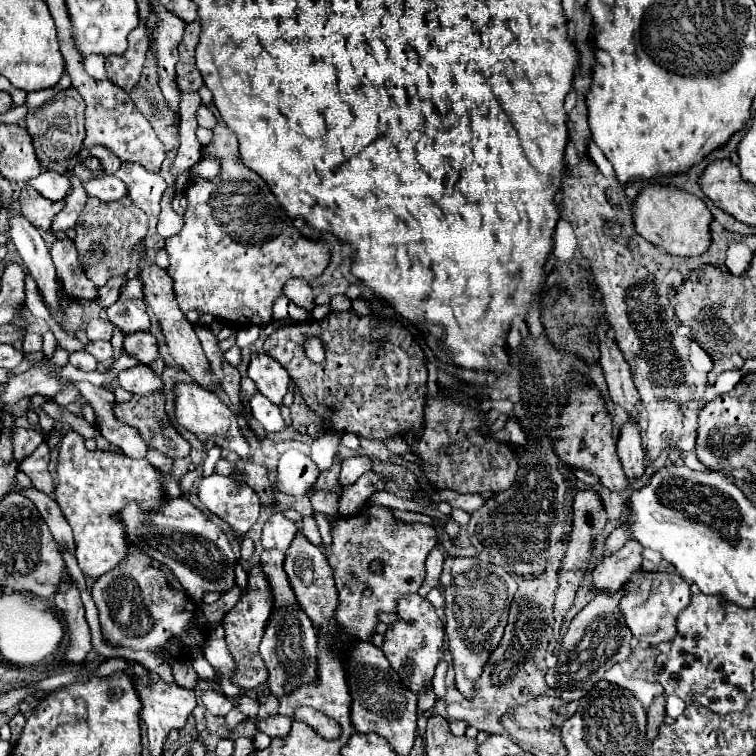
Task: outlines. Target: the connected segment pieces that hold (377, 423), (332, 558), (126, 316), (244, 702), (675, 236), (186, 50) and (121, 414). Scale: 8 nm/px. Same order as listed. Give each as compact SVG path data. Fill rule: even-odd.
M354 311L328 313L324 319L308 319L304 323L288 323L278 327L264 341L264 353L276 359L292 377L296 387L300 389L304 403L322 419L326 425L326 409L334 409L328 413L330 429L354 433L372 441L386 441L394 437L404 437L414 433L414 439L420 437L420 427L424 425L424 405L426 405L426 363L420 345L410 339L410 333L404 327L396 327L398 321L390 321L384 317L358 315ZM310 337L318 337L324 343L326 361L322 365L314 365L304 353L304 343Z
M366 505L360 515L338 519L332 527L332 547L326 553L338 589L336 621L348 643L372 641L380 611L396 613L398 597L418 593L426 575L426 557L436 547L436 529L420 523L398 523L386 507ZM372 561L384 563L382 573L372 573Z
M128 279L120 289L120 299L108 307L110 321L120 327L122 333L136 333L150 329L150 317L146 313L146 303L142 295L142 283L138 279Z
M242 695L240 699L230 699L230 701L232 701L234 707L236 707L238 711L242 711L246 717L250 717L250 719L256 719L256 717L258 717L258 701L256 701L254 697Z
M650 185L638 195L632 209L634 209L636 231L648 243L664 249L670 255L696 257L696 255L706 253L712 243L712 235L710 235L712 213L704 205L702 199L698 199L696 195L692 195L688 191L682 191L676 187Z
M188 23L184 31L184 39L180 43L180 61L176 65L176 83L180 91L198 91L204 81L200 77L200 71L196 69L196 45L198 45L198 35L200 35L200 23Z
M160 393L134 395L128 403L114 403L114 417L138 429L148 447L166 453L172 459L182 459L190 453L188 441L172 427Z

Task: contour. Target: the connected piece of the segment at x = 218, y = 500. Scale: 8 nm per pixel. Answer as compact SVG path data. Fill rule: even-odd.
M224 475L202 477L198 497L204 507L224 519L236 535L246 535L260 513L260 499L248 485L238 485Z

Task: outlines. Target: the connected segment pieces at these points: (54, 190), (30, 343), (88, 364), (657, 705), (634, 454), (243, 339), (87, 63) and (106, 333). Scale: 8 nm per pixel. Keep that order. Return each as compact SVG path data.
M44 171L40 173L36 179L28 181L42 197L50 199L50 201L62 201L66 197L66 193L70 191L70 181L66 175L58 175L52 171Z
M26 335L22 341L22 349L26 353L40 353L42 351L42 337L40 335Z
M86 351L70 353L70 363L72 363L74 367L82 369L82 371L94 371L96 365L98 365L98 361L96 361L90 353L86 353Z
M660 695L648 709L648 733L646 733L648 743L652 743L654 737L658 735L658 727L662 725L664 717L666 717L666 695Z
M626 421L620 429L620 439L616 445L618 459L630 481L634 481L644 473L644 451L642 451L640 431L642 431L640 425L636 425L634 421Z
M246 325L246 327L242 327L238 331L238 335L236 335L236 345L238 347L252 345L258 339L258 333L260 333L260 327L258 325Z
M88 55L88 57L84 59L84 67L86 67L86 71L88 71L94 79L106 79L104 55Z
M90 319L88 325L86 325L86 333L88 333L88 339L110 341L110 337L112 337L112 323L104 321L104 319Z

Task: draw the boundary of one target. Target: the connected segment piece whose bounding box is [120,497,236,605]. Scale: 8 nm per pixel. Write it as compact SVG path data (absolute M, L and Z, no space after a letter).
M166 497L158 513L142 513L142 509L138 509L134 503L126 505L120 519L122 525L126 525L126 541L130 541L134 549L166 565L184 585L196 605L202 605L202 595L206 591L222 593L234 585L236 555L230 549L228 537L184 497Z

